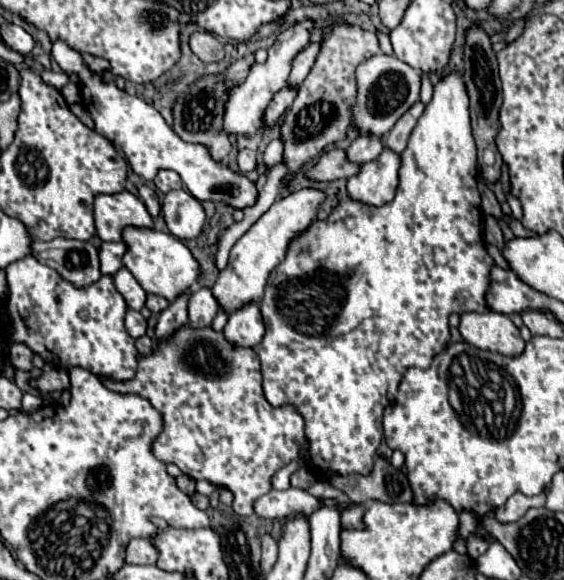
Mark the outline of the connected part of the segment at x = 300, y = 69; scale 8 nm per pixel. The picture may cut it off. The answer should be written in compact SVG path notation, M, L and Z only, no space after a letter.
M312 42L308 44L296 58L294 58L294 64L292 64L292 72L288 76L288 86L292 88L300 88L302 82L306 80L306 74L310 74L310 66L314 66L316 58L318 58L318 46L322 46L322 42Z

